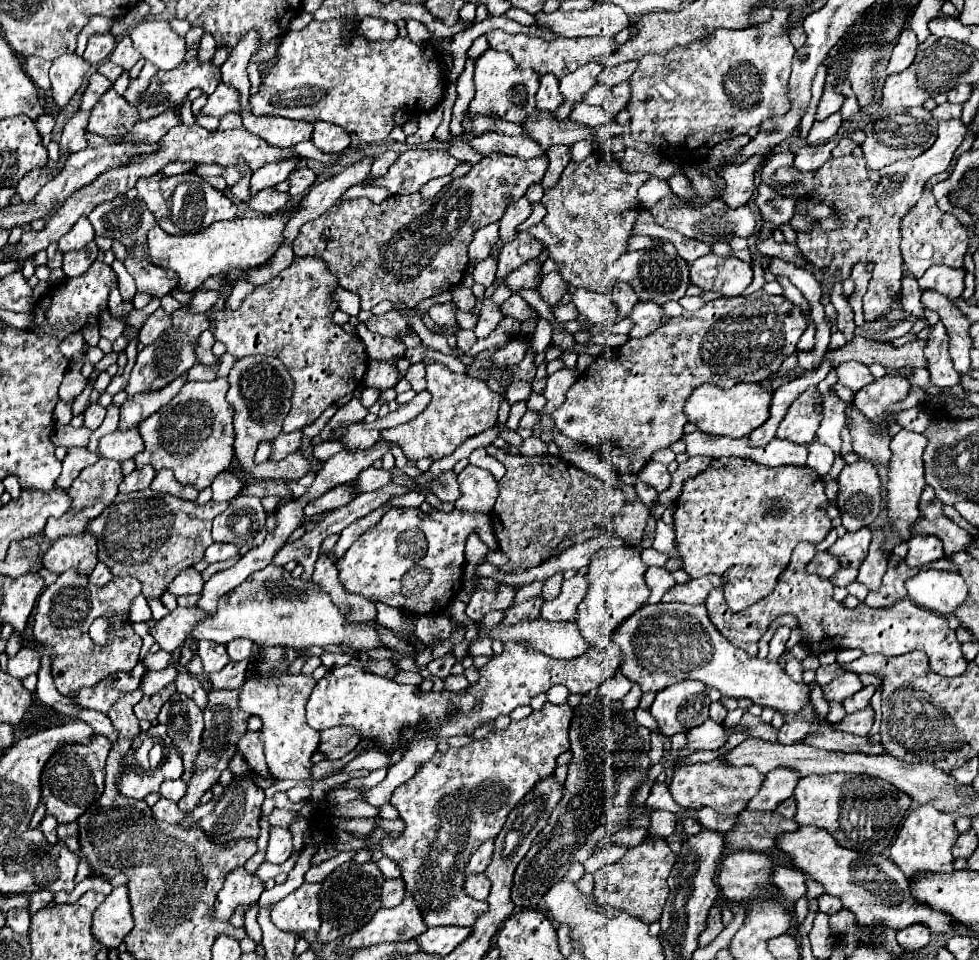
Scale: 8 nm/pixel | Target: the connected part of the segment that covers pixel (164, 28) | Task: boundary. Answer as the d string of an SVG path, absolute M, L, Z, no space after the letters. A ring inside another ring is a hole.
M142 21L130 29L128 35L134 43L134 49L158 69L174 69L184 59L184 37L178 37L170 29L168 21Z

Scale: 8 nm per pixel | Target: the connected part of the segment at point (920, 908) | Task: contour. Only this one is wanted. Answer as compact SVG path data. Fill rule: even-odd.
M800 825L794 833L784 833L776 837L776 847L794 859L794 867L804 871L814 881L822 883L826 893L838 897L844 909L852 911L860 925L884 925L894 929L904 929L914 923L930 927L932 933L948 933L952 927L952 917L930 909L910 897L910 887L898 865L894 865L884 855L870 855L844 849L836 839L822 827Z

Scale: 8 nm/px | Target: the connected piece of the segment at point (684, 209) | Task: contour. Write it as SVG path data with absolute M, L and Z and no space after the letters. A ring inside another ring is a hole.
M664 197L660 199L652 209L652 215L656 219L656 223L664 225L664 227L670 227L686 237L692 237L692 239L698 239L698 241L706 241L706 243L718 243L718 241L732 241L734 237L744 237L744 239L750 239L756 235L756 215L752 211L752 207L744 205L744 207L738 207L738 209L730 209L722 199L716 199L716 201L710 201L706 203L704 207L700 209L690 209L690 205L684 205L684 203L678 203L674 201L674 197Z

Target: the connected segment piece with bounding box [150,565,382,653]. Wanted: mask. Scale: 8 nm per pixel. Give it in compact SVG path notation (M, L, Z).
M268 565L258 573L252 573L242 585L222 595L218 601L218 613L208 617L200 609L176 607L170 615L152 625L150 633L164 651L178 649L188 635L194 639L208 639L214 643L230 643L238 637L248 637L256 645L282 645L296 651L310 649L314 645L350 645L360 651L380 649L378 629L370 623L350 621L338 605L332 603L330 595L314 579L304 581L302 577L292 577L284 567Z

